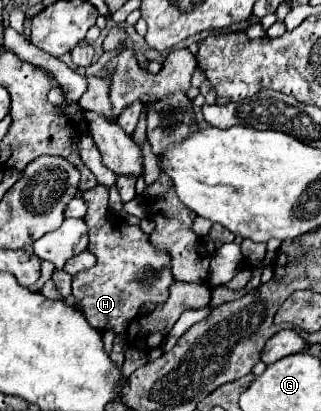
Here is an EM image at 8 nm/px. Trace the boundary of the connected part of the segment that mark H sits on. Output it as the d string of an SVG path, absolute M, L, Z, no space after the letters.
M100 184L84 194L88 204L88 212L84 216L90 234L88 250L98 262L94 268L74 276L72 296L76 298L76 306L84 312L90 326L98 330L110 328L114 332L122 332L142 306L160 306L168 300L168 288L174 282L174 276L170 272L170 256L166 256L166 252L158 252L140 226L130 226L124 218L110 216L106 198L108 188L102 188Z

